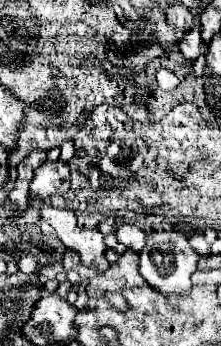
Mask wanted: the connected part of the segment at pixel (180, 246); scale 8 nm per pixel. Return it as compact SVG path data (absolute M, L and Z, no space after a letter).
M152 231L146 237L146 245L140 251L140 273L146 281L164 295L186 295L192 287L190 275L198 269L198 253L188 243L188 237L180 231Z

